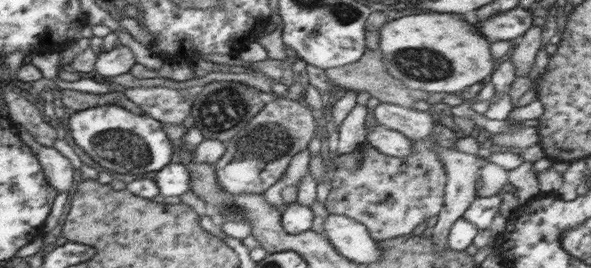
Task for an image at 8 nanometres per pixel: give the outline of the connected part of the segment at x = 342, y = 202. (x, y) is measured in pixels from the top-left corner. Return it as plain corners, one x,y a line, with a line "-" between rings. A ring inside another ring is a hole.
414,143
414,155
410,157
390,157
386,153
380,153
378,149
370,147
362,155
362,165
358,171
334,171
334,179
330,185
330,193
326,197
326,209
330,215
344,215
350,217
352,221
362,223
368,231
370,237
380,241
396,239
396,237
406,237
410,233
416,233
424,221
432,221
434,215
440,215
444,209
444,197
446,197
446,187
448,187
448,171
440,163
434,147
430,143

